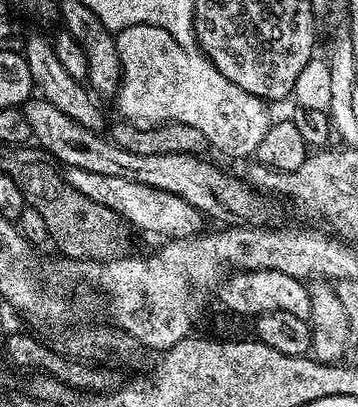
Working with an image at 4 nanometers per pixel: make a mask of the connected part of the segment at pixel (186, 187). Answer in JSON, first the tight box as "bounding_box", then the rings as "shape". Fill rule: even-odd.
{"bounding_box":[22,96,276,226],"shape":[[[32,96],[22,106],[22,113],[26,121],[30,124],[34,135],[34,142],[39,149],[43,150],[45,155],[51,156],[61,167],[64,168],[82,168],[83,171],[102,173],[107,176],[118,176],[118,178],[133,181],[136,184],[148,185],[150,188],[160,189],[162,192],[173,193],[174,196],[181,197],[186,204],[192,205],[198,210],[205,219],[217,218],[220,224],[239,224],[242,226],[268,226],[276,218],[276,204],[273,197],[256,191],[254,187],[249,186],[243,177],[235,178],[232,174],[206,162],[203,157],[194,154],[183,154],[182,152],[166,152],[158,156],[142,156],[122,148],[117,142],[113,142],[111,137],[103,133],[82,128],[78,120],[70,120],[66,112],[54,108],[44,98]]]}

